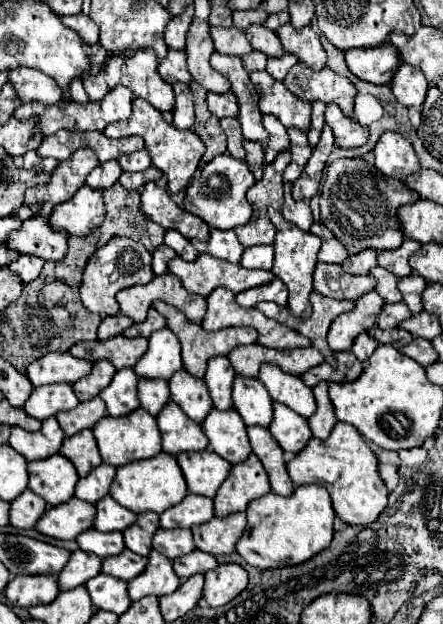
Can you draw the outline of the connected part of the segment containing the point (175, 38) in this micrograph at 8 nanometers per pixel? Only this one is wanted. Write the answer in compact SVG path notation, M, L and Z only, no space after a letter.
M189 6L189 10L185 10L185 14L171 18L169 26L165 28L165 42L171 50L185 52L185 38L187 38L191 20L193 20L193 6Z

